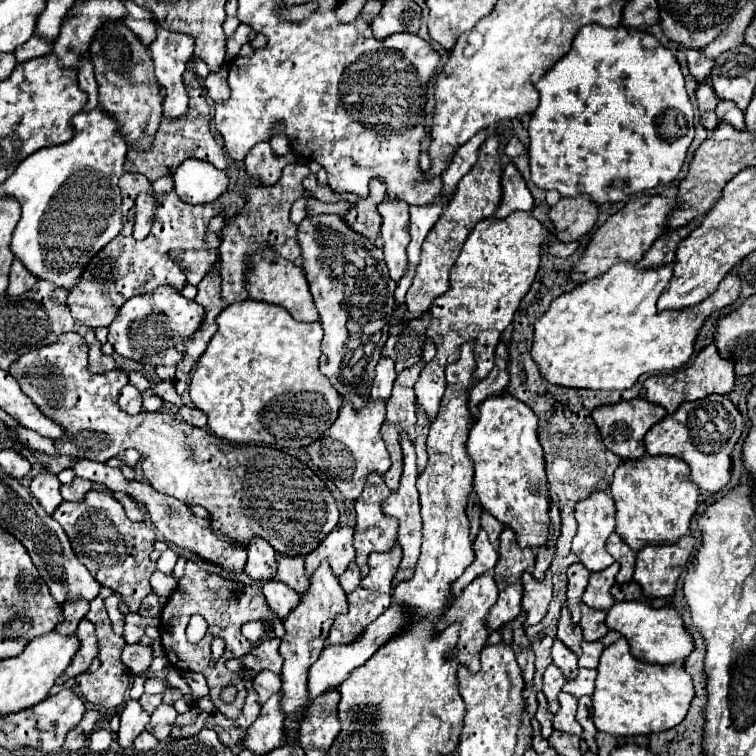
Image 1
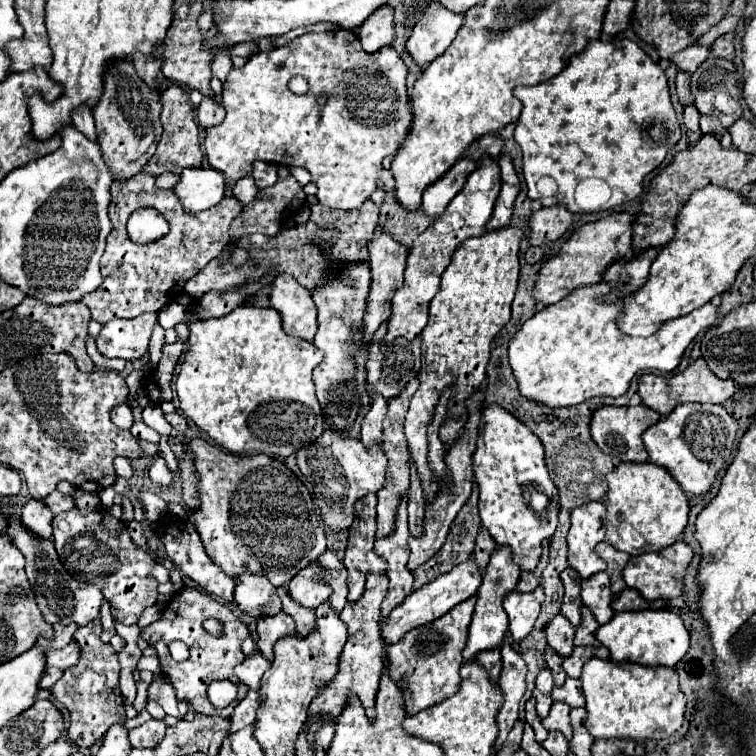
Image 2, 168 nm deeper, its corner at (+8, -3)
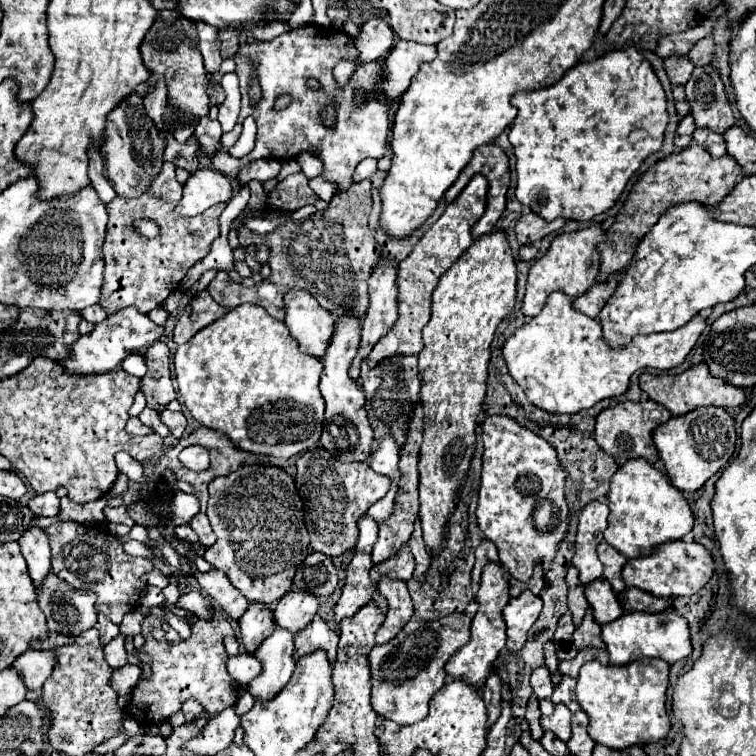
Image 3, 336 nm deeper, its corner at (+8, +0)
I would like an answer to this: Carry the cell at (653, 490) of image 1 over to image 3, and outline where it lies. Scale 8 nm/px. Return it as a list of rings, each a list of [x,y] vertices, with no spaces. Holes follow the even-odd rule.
[[[642,457],[628,459],[614,473],[608,501],[610,521],[604,539],[628,559],[650,553],[654,545],[682,539],[694,527],[694,515],[684,495],[670,483],[664,471],[656,469],[650,461],[644,461]]]

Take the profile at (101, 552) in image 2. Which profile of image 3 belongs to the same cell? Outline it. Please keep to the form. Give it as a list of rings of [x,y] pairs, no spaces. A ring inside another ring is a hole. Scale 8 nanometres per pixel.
[[[58,521],[48,529],[52,547],[52,571],[74,585],[74,589],[94,591],[98,595],[98,611],[110,621],[120,623],[122,617],[138,605],[140,595],[146,589],[142,575],[154,569],[152,561],[146,557],[130,557],[122,549],[116,535],[110,535],[104,527],[86,527],[78,521]],[[68,543],[88,543],[88,545],[68,545]],[[102,605],[102,607],[100,607]]]

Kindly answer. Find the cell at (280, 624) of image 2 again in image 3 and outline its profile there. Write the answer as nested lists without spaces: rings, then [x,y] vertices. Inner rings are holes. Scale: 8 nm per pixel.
[[[276,627],[274,633],[262,641],[254,657],[262,661],[262,677],[256,677],[248,691],[254,697],[274,697],[274,693],[290,681],[290,673],[294,671],[294,635],[288,629]]]

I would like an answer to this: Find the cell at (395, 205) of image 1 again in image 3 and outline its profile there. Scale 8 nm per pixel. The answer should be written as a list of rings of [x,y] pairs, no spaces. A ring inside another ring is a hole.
[[[386,257],[378,261],[370,279],[368,279],[368,295],[370,307],[362,321],[362,339],[358,353],[350,367],[350,377],[360,379],[360,363],[372,351],[376,341],[388,333],[392,323],[398,319],[396,295],[398,295],[398,265]]]

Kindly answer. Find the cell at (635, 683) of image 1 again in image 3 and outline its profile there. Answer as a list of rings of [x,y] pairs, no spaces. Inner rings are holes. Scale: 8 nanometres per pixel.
[[[662,659],[650,663],[632,661],[622,667],[602,665],[598,661],[586,663],[580,669],[576,699],[590,719],[590,737],[610,749],[626,749],[664,739],[670,731],[670,717],[666,713],[668,671],[670,665]]]

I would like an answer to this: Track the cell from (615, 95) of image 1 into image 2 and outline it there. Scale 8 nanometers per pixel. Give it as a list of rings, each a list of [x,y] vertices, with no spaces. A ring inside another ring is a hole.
[[[592,40],[580,56],[572,56],[568,68],[564,68],[558,76],[538,86],[518,86],[514,96],[522,102],[514,140],[522,148],[522,174],[528,186],[528,198],[540,200],[542,206],[566,204],[572,214],[580,212],[574,202],[574,190],[580,180],[590,176],[602,178],[612,188],[608,208],[634,200],[642,192],[644,176],[662,164],[666,152],[680,140],[682,134],[670,102],[664,70],[632,40]],[[654,120],[660,120],[662,124],[660,142],[656,142],[648,132]],[[648,140],[652,140],[654,146],[646,146]]]

